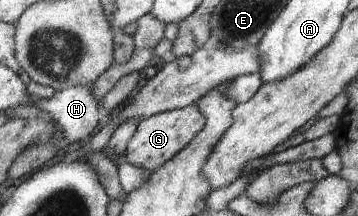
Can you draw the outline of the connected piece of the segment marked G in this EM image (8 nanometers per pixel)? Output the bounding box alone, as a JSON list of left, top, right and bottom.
[125,104,204,171]

